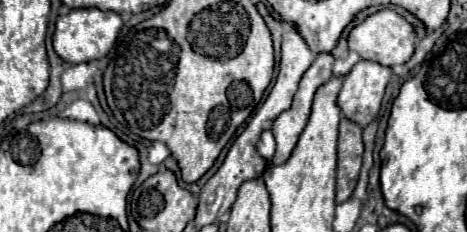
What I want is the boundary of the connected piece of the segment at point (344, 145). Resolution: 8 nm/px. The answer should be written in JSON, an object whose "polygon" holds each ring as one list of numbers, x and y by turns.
{"polygon":[[346,117,340,121,338,137,338,185,336,185,336,203,344,203,352,197,360,165,362,165,362,127]]}

